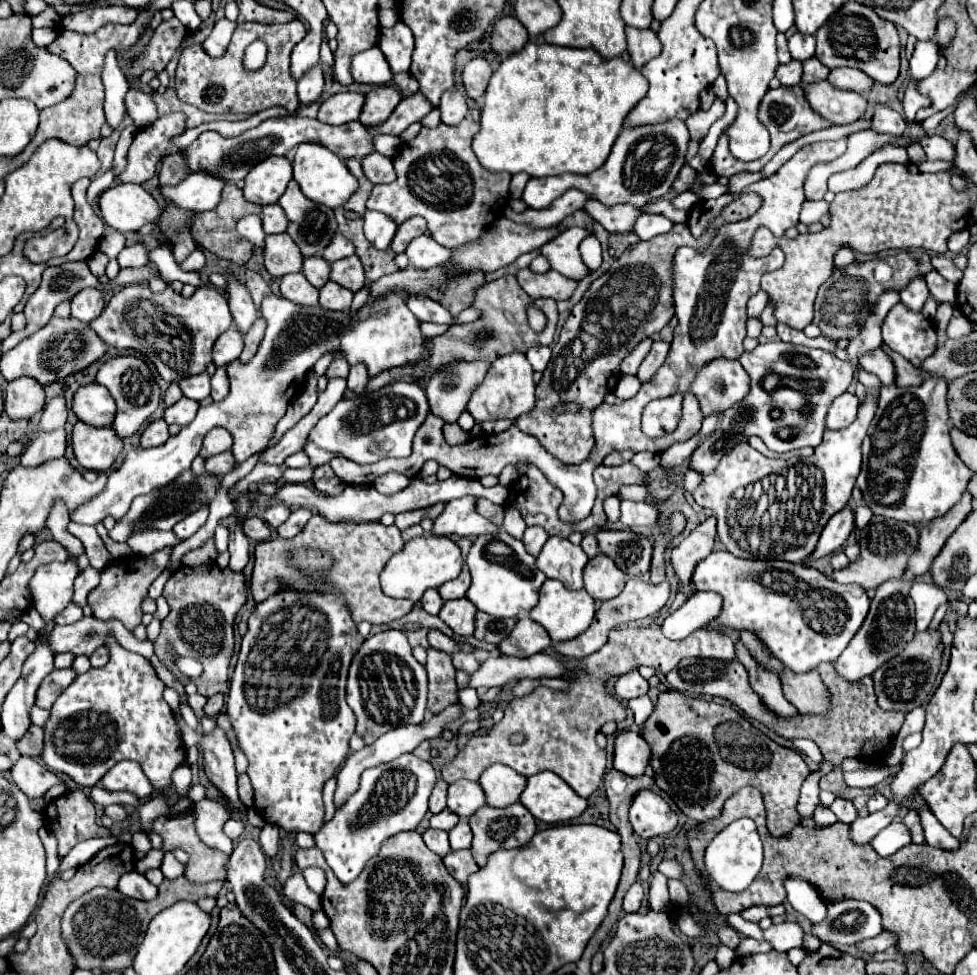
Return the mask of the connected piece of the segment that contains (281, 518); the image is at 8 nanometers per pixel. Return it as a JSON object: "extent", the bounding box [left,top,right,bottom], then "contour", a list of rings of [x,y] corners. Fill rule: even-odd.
{"extent":[264,503,290,527],"contour":[[[274,503],[270,505],[266,511],[264,511],[264,521],[270,525],[270,527],[280,527],[290,515],[290,507],[284,505],[284,503]]]}

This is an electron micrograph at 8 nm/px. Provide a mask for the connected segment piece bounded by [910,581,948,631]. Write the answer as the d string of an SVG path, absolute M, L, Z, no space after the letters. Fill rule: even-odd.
M916 581L916 585L912 585L910 597L914 599L914 605L916 605L916 629L918 631L926 631L936 609L948 601L944 589L928 581Z

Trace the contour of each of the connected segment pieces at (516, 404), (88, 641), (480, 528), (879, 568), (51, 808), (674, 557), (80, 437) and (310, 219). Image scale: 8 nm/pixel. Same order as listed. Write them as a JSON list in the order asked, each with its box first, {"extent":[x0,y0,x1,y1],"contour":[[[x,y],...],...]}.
[{"extent":[466,353,534,421],"contour":[[[508,353],[500,359],[496,359],[486,373],[482,385],[472,393],[472,399],[468,401],[466,411],[476,419],[476,421],[496,421],[496,419],[518,419],[520,415],[528,413],[534,403],[534,381],[532,381],[532,365],[528,363],[524,353]]]},{"extent":[50,617,154,659],"contour":[[[82,617],[82,621],[76,621],[74,625],[64,625],[64,627],[56,627],[50,631],[52,637],[52,653],[72,653],[72,655],[92,655],[100,645],[106,643],[106,637],[112,635],[124,649],[144,655],[146,659],[150,659],[154,655],[154,647],[152,643],[146,641],[138,641],[128,629],[124,629],[124,625],[118,619],[106,619],[100,621],[96,617]]]},{"extent":[434,497,498,537],"contour":[[[460,497],[456,501],[448,501],[442,515],[434,521],[434,535],[458,535],[458,537],[478,537],[480,533],[498,531],[488,519],[484,519],[476,511],[476,497]]]},{"extent":[832,515,918,589],"contour":[[[874,515],[870,523],[864,529],[860,529],[860,537],[858,537],[860,557],[852,561],[848,567],[840,571],[832,571],[832,579],[836,583],[858,583],[864,589],[874,589],[884,581],[904,573],[904,565],[908,563],[912,549],[916,549],[916,539],[918,539],[916,527],[902,521],[892,521],[892,519]]]},{"extent":[44,789,102,857],"contour":[[[72,789],[60,799],[48,803],[44,823],[58,839],[58,855],[64,857],[76,843],[92,837],[102,837],[96,823],[94,803],[82,789]]]},{"extent":[670,517,716,583],"contour":[[[710,517],[704,523],[700,523],[686,539],[682,539],[680,545],[672,547],[670,551],[670,563],[676,569],[676,575],[682,583],[688,583],[692,579],[692,573],[696,565],[712,553],[716,537],[716,519]]]},{"extent":[72,423,124,473],"contour":[[[76,423],[72,429],[72,449],[74,457],[84,469],[104,473],[112,467],[120,455],[124,443],[112,433],[112,427],[92,427],[86,423]]]},{"extent":[278,179,338,257],"contour":[[[294,179],[288,183],[288,189],[284,191],[284,195],[280,197],[278,203],[290,219],[286,233],[300,247],[302,255],[304,257],[322,255],[322,251],[328,247],[334,233],[338,231],[332,209],[326,205],[312,203],[300,191],[300,187]]]}]

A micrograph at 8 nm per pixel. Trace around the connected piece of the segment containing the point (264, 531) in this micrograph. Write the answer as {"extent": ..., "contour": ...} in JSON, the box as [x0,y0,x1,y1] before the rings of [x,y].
{"extent":[242,517,272,541],"contour":[[[248,517],[246,521],[242,521],[242,529],[244,529],[246,537],[250,537],[254,541],[264,541],[264,539],[268,539],[272,535],[270,527],[258,517]]]}

